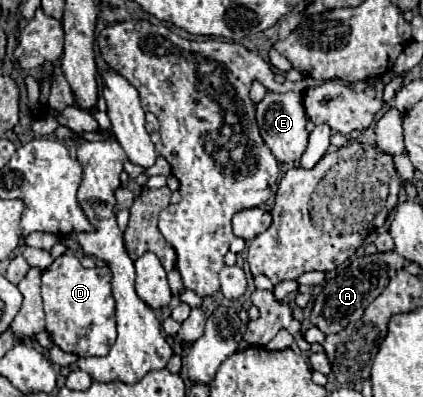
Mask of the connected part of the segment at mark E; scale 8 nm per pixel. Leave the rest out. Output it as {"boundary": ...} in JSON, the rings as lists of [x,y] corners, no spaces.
{"boundary":[[[268,92],[266,98],[256,104],[256,122],[260,128],[260,136],[264,138],[270,152],[276,156],[282,164],[294,164],[300,160],[302,152],[308,144],[308,132],[306,132],[306,112],[302,106],[302,94],[286,92],[286,94],[274,94]]]}

